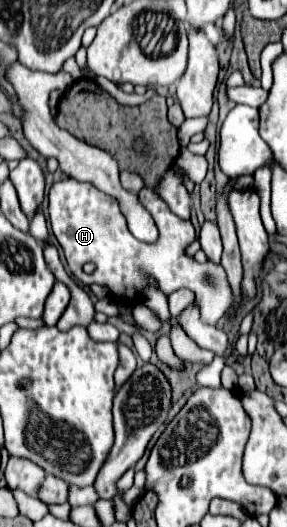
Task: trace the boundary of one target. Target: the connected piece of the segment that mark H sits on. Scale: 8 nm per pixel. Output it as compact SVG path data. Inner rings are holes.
M64 178L50 188L48 194L48 216L52 224L52 232L58 244L64 248L66 262L72 274L82 284L104 284L110 288L116 302L134 306L140 302L142 286L146 284L148 276L158 280L158 286L164 294L176 292L180 288L188 288L196 294L196 304L202 310L202 320L208 324L216 324L226 308L232 304L232 290L226 282L224 268L220 264L198 264L192 256L184 254L188 246L188 234L196 234L190 220L182 220L168 210L168 206L156 196L152 188L142 188L138 194L144 208L152 214L160 238L156 244L142 244L136 240L130 230L124 230L124 216L120 212L118 202L112 196L102 194L88 182L78 182L72 178ZM158 246L172 246L172 248L158 248ZM94 262L96 272L84 274L82 264Z

